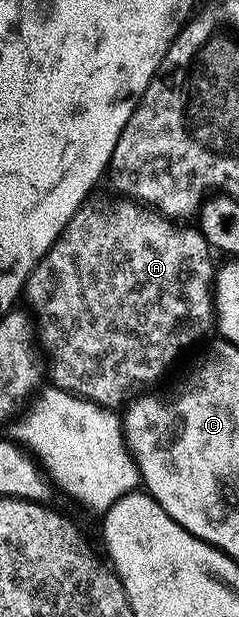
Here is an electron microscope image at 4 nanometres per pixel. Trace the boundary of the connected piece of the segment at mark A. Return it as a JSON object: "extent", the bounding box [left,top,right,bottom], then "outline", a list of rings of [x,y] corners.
{"extent":[25,197,217,408],"outline":[[[114,197],[108,202],[88,200],[79,207],[78,212],[71,217],[69,224],[51,245],[49,252],[32,268],[25,287],[25,302],[27,298],[28,304],[31,305],[30,313],[37,327],[38,341],[45,354],[45,349],[47,349],[46,357],[49,361],[46,363],[45,370],[49,375],[50,385],[70,391],[72,394],[79,395],[80,398],[87,398],[106,408],[115,408],[118,402],[126,403],[136,393],[135,386],[150,387],[147,385],[157,381],[174,364],[175,357],[182,350],[187,350],[194,342],[201,341],[206,336],[207,329],[212,329],[213,279],[217,269],[216,263],[211,263],[211,257],[213,257],[211,247],[208,246],[205,236],[200,234],[194,225],[180,224],[168,218],[167,215],[159,213],[158,210],[148,208],[130,197]]]}

